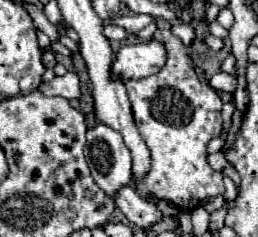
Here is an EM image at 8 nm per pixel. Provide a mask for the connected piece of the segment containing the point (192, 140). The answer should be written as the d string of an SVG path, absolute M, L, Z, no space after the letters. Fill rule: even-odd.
M157 29L151 39L161 41L167 49L163 69L155 75L135 79L125 85L141 139L147 143L153 159L147 179L135 185L135 189L141 197L155 195L173 203L181 211L191 211L207 197L225 193L221 173L211 169L207 163L207 143L221 133L223 101L213 87L199 81L193 61L189 59L179 37L171 31Z

